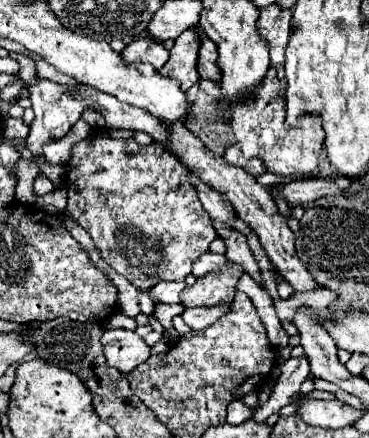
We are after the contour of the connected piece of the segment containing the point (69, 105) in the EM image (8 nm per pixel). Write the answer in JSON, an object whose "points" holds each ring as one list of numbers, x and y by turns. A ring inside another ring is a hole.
{"points":[[38,78,36,84,32,84,30,88,30,100,32,100,32,110,36,114,36,120,32,122,30,126,30,136,28,136,28,150,32,150,34,154,42,154,42,146,52,142,52,140,58,140,60,136,66,136,66,132,82,118,82,114,86,110,92,110,90,104,74,98,66,86,60,86,52,80,46,80,46,78]]}

